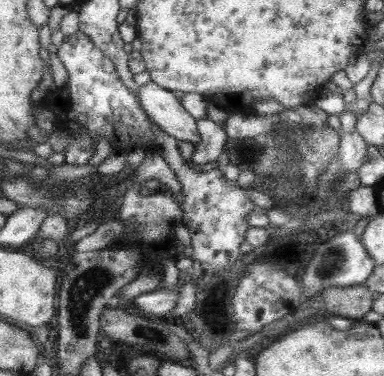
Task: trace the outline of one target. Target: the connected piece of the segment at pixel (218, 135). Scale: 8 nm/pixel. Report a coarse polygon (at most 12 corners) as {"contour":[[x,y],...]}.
{"contour":[[196,120],[201,139],[189,167],[217,161],[227,140],[224,123]]}

